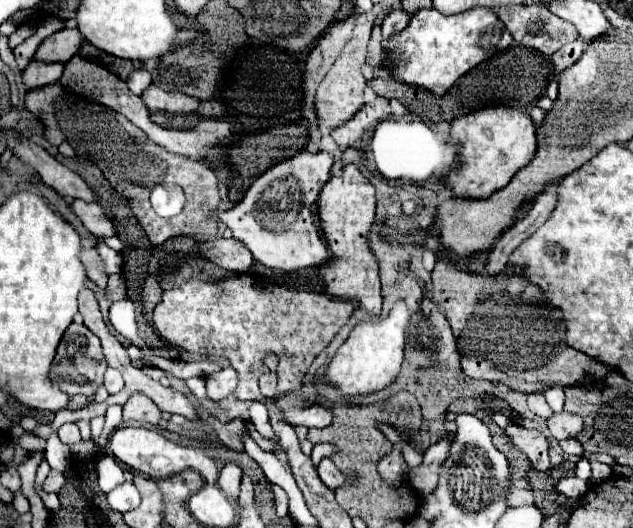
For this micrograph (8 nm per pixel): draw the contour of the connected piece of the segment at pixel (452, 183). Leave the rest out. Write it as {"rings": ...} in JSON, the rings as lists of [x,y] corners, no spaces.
{"rings":[[[490,107],[456,117],[450,125],[450,139],[452,143],[462,145],[460,165],[442,179],[442,183],[450,187],[452,197],[466,199],[490,197],[498,189],[506,187],[514,173],[522,169],[522,165],[528,165],[528,161],[536,153],[534,123],[530,121],[530,117],[526,117],[526,113],[510,107]]]}

